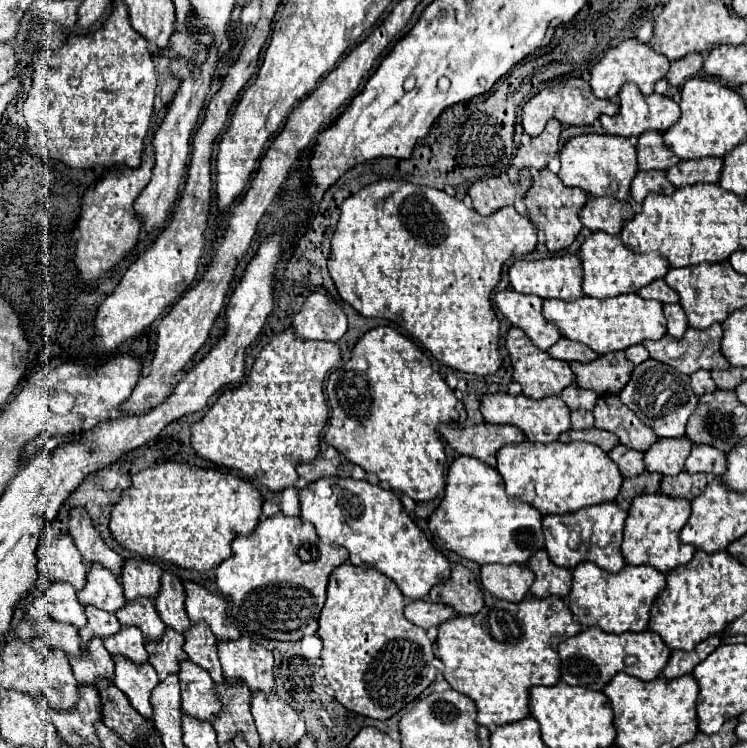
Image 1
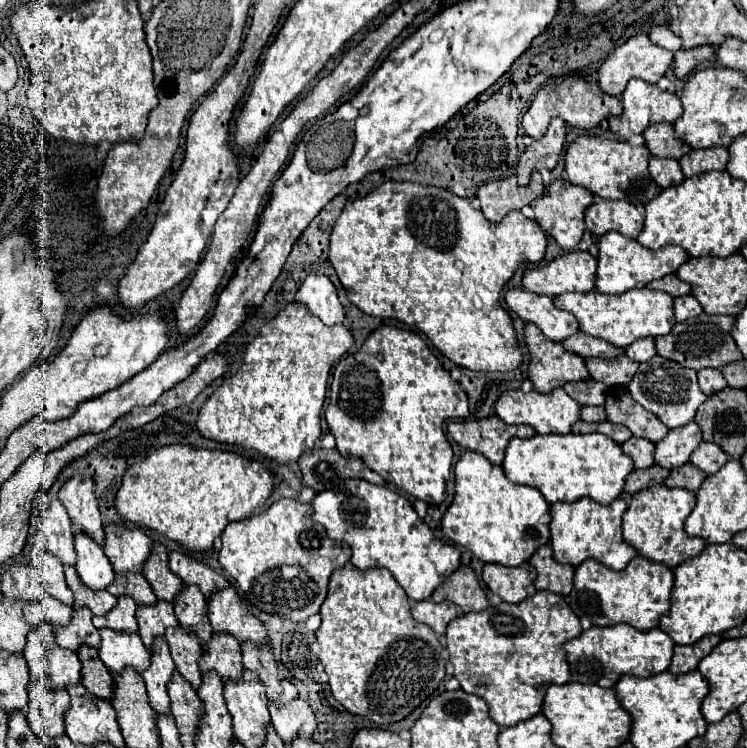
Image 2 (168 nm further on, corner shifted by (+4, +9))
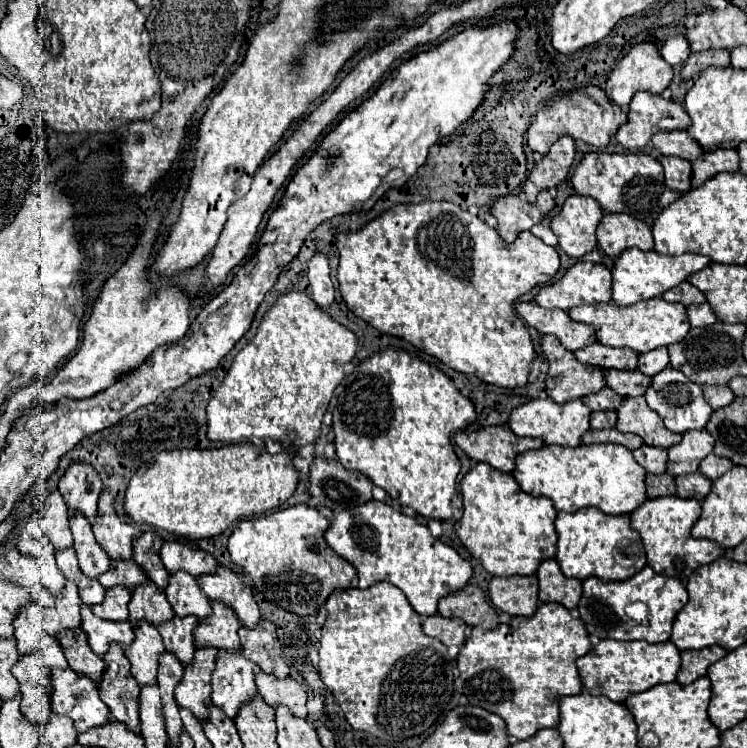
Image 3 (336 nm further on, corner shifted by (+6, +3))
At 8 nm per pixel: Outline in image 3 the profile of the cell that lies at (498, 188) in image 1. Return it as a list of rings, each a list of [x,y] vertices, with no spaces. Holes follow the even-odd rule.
[[[549,190],[539,192],[537,204],[527,204],[523,196],[503,196],[493,202],[491,214],[497,218],[497,232],[505,242],[513,242],[523,230],[531,230],[539,224],[551,210],[555,200]]]

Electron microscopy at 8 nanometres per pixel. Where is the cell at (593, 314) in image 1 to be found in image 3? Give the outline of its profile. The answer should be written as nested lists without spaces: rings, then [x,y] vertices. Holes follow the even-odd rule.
[[[651,298],[643,300],[633,306],[617,306],[613,302],[607,304],[585,304],[569,310],[569,316],[575,322],[591,324],[597,328],[597,338],[605,346],[615,346],[615,348],[633,348],[637,352],[649,352],[659,346],[671,346],[681,342],[691,324],[687,320],[687,308],[683,304],[671,304],[665,302],[663,298]]]

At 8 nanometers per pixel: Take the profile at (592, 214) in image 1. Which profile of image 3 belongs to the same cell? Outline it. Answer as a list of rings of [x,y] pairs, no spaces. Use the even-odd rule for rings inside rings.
[[[605,214],[597,226],[597,240],[603,252],[613,260],[627,248],[653,250],[651,228],[627,214]]]

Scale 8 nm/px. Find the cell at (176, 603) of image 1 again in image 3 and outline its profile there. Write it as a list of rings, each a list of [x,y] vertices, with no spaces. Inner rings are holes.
[[[143,532],[135,538],[133,544],[133,560],[145,570],[147,578],[157,584],[157,588],[165,588],[169,580],[169,572],[165,572],[165,566],[159,558],[157,540],[163,540],[157,532]]]

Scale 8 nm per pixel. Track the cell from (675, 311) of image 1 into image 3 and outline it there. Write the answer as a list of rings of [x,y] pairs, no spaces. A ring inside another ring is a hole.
[[[707,302],[699,304],[699,306],[689,306],[687,312],[689,312],[689,322],[693,328],[703,328],[703,326],[715,324],[719,320]]]

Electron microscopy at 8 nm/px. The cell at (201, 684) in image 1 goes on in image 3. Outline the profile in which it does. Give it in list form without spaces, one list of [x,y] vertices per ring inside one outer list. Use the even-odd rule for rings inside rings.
[[[173,616],[173,620],[157,626],[159,634],[163,636],[165,650],[173,652],[183,666],[189,666],[193,660],[193,652],[195,652],[193,630],[197,624],[199,624],[197,616],[185,616],[185,618]]]

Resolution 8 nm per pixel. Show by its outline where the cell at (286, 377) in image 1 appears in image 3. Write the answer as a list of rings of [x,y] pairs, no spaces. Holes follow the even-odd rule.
[[[291,290],[279,296],[277,302],[265,312],[255,338],[235,356],[225,380],[209,400],[207,438],[227,444],[245,442],[251,438],[271,438],[293,450],[313,444],[321,432],[321,420],[329,408],[335,388],[345,376],[345,364],[353,360],[355,350],[355,334],[317,308],[317,304],[305,292]]]

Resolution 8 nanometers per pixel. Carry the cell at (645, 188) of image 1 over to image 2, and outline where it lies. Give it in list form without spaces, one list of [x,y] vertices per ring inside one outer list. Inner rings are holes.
[[[651,158],[649,172],[651,172],[651,178],[655,180],[655,184],[659,184],[661,188],[675,186],[685,180],[679,162],[671,160],[671,158]]]

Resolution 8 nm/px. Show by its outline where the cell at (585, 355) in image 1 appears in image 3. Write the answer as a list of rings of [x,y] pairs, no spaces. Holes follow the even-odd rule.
[[[599,342],[581,348],[575,352],[577,360],[583,364],[591,364],[591,366],[599,366],[599,368],[615,368],[615,370],[637,370],[637,358],[639,352],[633,352],[629,348],[611,348],[611,346],[603,346]]]

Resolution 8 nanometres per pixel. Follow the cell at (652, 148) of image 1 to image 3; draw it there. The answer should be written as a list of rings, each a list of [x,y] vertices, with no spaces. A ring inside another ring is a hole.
[[[661,132],[653,136],[653,146],[663,156],[679,156],[685,160],[697,160],[703,154],[703,148],[687,132]]]

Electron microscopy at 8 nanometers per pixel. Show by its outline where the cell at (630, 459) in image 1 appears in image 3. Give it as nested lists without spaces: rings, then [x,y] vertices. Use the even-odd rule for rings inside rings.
[[[641,446],[633,450],[635,460],[651,474],[663,474],[667,470],[667,450],[653,448],[653,446]]]

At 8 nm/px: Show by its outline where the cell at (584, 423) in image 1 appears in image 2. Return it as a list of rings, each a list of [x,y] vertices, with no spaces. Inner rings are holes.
[[[581,406],[581,420],[583,422],[603,422],[605,420],[603,406]]]

